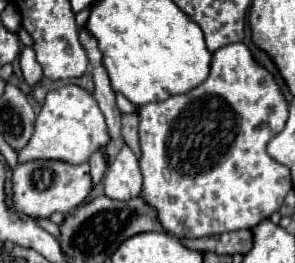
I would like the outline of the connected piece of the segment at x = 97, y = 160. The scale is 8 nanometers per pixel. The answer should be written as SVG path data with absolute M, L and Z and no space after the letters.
M95 152L91 158L89 158L89 166L91 166L91 178L93 178L93 184L99 184L105 170L107 170L107 164L103 164L103 152Z

